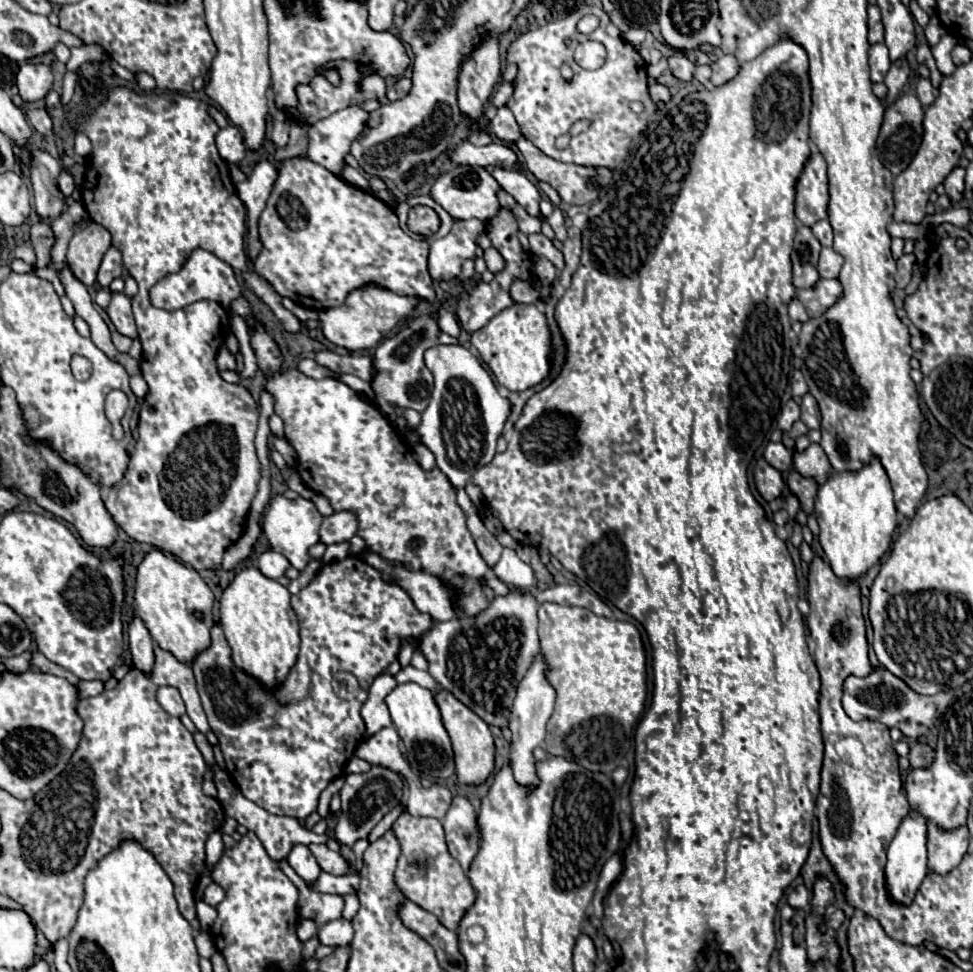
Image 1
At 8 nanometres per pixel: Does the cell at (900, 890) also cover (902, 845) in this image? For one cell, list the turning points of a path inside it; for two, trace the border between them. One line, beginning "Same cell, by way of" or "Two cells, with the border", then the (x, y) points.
Same cell, by way of (902, 881)

